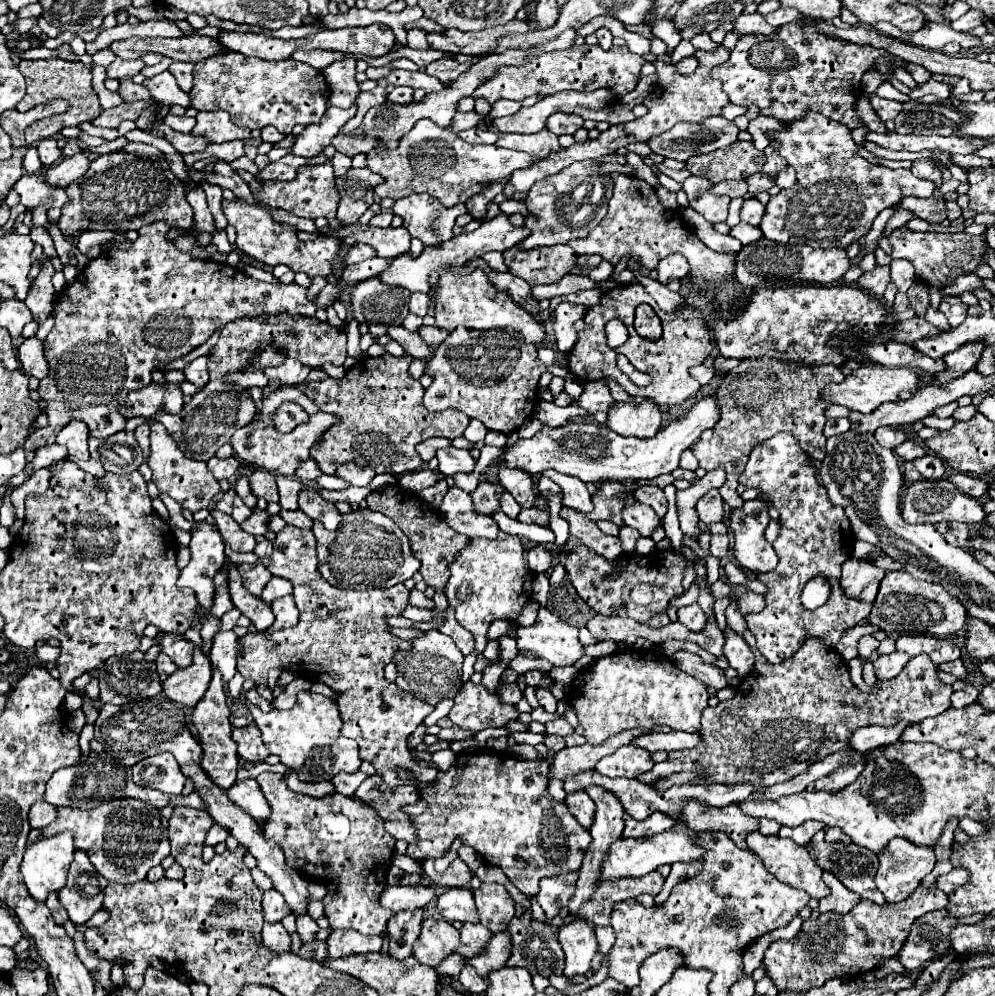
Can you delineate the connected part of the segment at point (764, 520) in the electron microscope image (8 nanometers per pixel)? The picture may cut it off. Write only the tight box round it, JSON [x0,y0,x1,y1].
[730,498,778,574]

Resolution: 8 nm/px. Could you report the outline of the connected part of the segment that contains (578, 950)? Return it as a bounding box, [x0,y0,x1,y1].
[558,920,598,978]

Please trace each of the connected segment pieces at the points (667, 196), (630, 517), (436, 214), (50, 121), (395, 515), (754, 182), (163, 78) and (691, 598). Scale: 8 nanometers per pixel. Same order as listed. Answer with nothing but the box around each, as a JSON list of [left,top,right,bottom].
[[656,187,677,210],[624,500,660,536],[392,194,466,246],[16,58,102,144],[366,484,468,592],[746,172,774,196],[144,70,190,106],[672,584,698,606]]

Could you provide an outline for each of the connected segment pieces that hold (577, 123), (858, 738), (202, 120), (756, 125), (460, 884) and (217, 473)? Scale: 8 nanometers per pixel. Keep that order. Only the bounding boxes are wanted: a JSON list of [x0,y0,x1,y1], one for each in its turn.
[[546,112,582,136],[850,722,908,754],[192,112,252,144],[748,114,786,150],[422,858,472,888],[208,456,240,480]]

